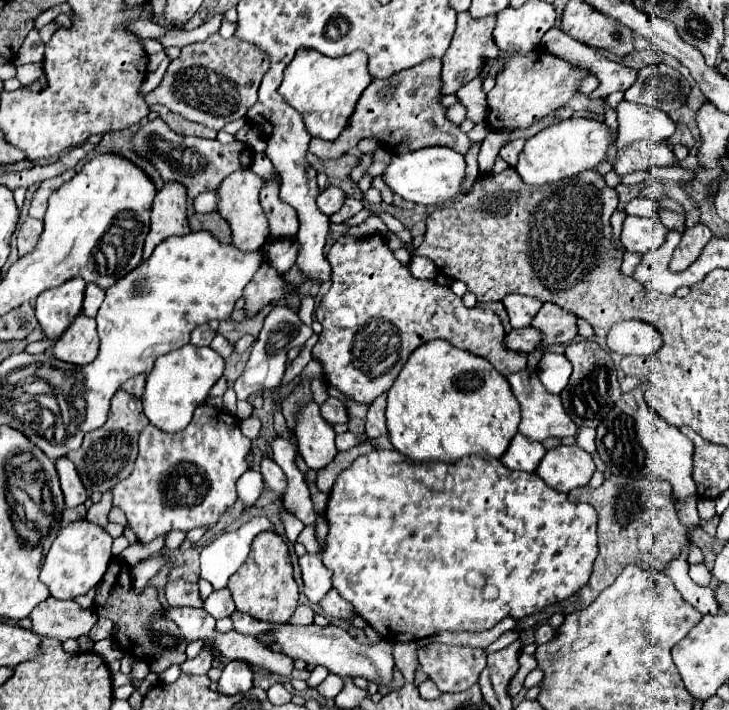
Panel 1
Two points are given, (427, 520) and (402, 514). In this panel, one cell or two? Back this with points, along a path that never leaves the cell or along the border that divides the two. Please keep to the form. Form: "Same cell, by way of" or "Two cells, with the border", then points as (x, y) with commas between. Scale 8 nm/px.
Same cell, by way of (415, 523)

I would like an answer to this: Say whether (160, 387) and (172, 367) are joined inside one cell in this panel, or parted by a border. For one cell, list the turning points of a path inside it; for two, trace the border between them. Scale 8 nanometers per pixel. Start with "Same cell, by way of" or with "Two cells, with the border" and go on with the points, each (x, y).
Same cell, by way of (163, 377)

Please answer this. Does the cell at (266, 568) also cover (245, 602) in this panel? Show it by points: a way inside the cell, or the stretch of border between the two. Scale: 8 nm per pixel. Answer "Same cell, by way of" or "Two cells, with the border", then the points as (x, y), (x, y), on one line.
Same cell, by way of (259, 584)

